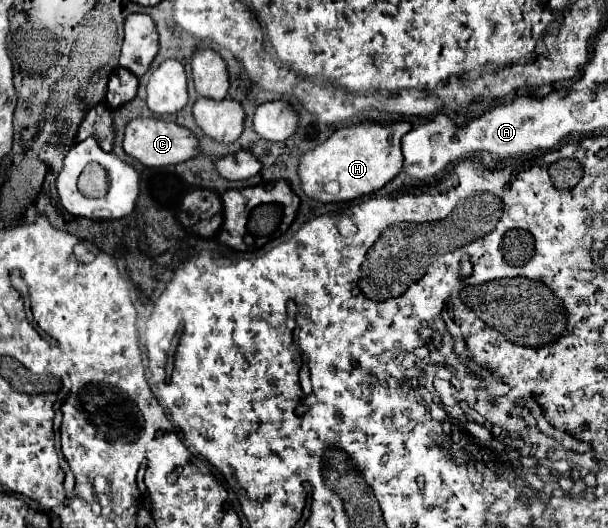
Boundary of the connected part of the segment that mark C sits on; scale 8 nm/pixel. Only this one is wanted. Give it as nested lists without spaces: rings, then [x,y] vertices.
[[[133,119],[127,125],[123,149],[141,161],[145,167],[167,167],[177,165],[183,161],[189,161],[199,155],[199,139],[185,127],[173,123],[173,121],[161,121],[161,119]]]

